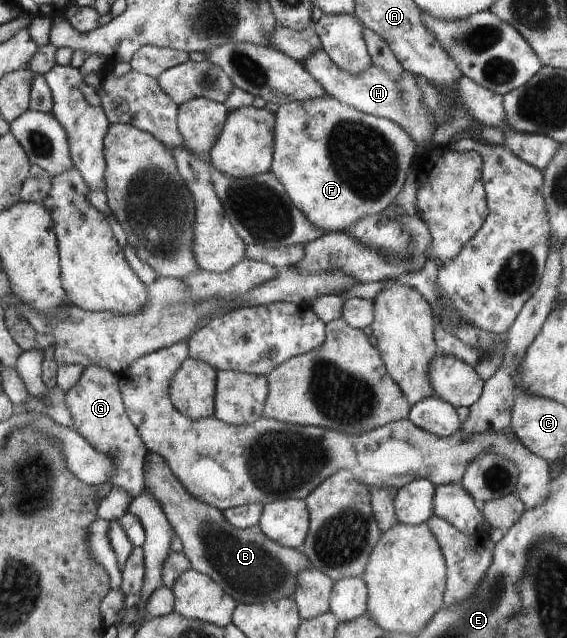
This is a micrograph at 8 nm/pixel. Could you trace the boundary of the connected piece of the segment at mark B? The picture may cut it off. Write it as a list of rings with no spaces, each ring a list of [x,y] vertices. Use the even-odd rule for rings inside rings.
[[[148,452],[144,468],[146,488],[165,509],[167,518],[174,532],[181,538],[183,554],[191,561],[192,567],[208,574],[218,585],[222,586],[239,603],[253,604],[259,601],[278,601],[285,597],[293,597],[298,587],[298,572],[313,567],[311,561],[298,549],[284,547],[271,540],[259,525],[242,529],[231,524],[224,511],[214,505],[199,500],[192,495],[178,476],[171,470],[167,461],[159,453]]]

